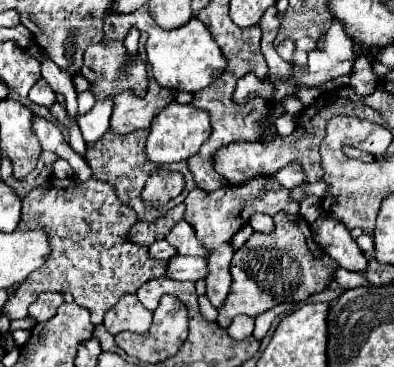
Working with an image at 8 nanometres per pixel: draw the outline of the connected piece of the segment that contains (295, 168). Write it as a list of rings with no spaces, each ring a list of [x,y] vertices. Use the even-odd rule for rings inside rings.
[[[291,162],[291,164],[287,164],[285,168],[281,168],[281,170],[275,174],[275,180],[277,180],[283,188],[297,188],[297,186],[307,184],[305,172],[303,172],[303,168],[301,168],[299,162]]]

